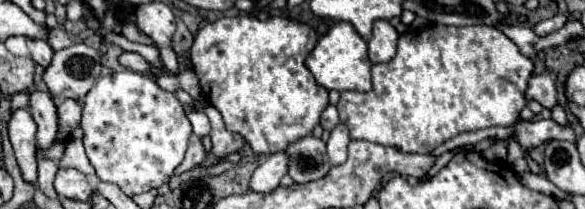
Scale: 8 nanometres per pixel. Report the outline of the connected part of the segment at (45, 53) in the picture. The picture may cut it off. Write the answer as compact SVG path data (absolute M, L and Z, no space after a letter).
M26 38L26 40L29 50L31 50L31 58L33 58L39 66L47 68L47 66L51 64L51 58L53 58L53 48L51 48L47 42L41 42L41 40L37 40L37 42L33 42L33 40L29 38Z

